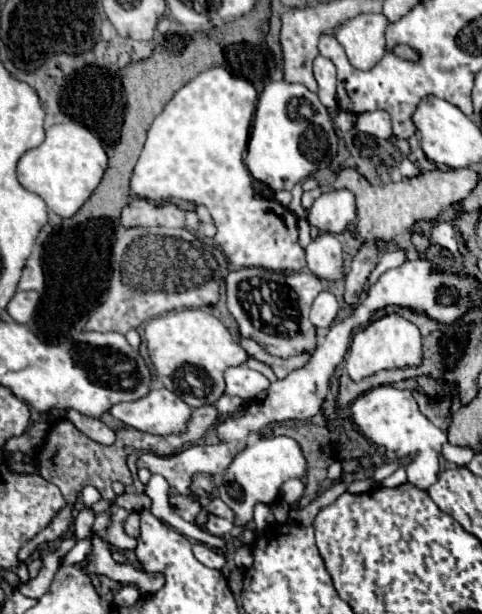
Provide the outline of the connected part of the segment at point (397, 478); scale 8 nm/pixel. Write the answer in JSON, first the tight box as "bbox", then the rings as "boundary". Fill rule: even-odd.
{"bbox":[383,466,407,488],"boundary":[[[401,466],[397,472],[393,472],[389,478],[383,480],[383,487],[395,488],[401,486],[401,484],[405,484],[405,482],[407,482],[407,478],[405,478],[405,468]]]}

